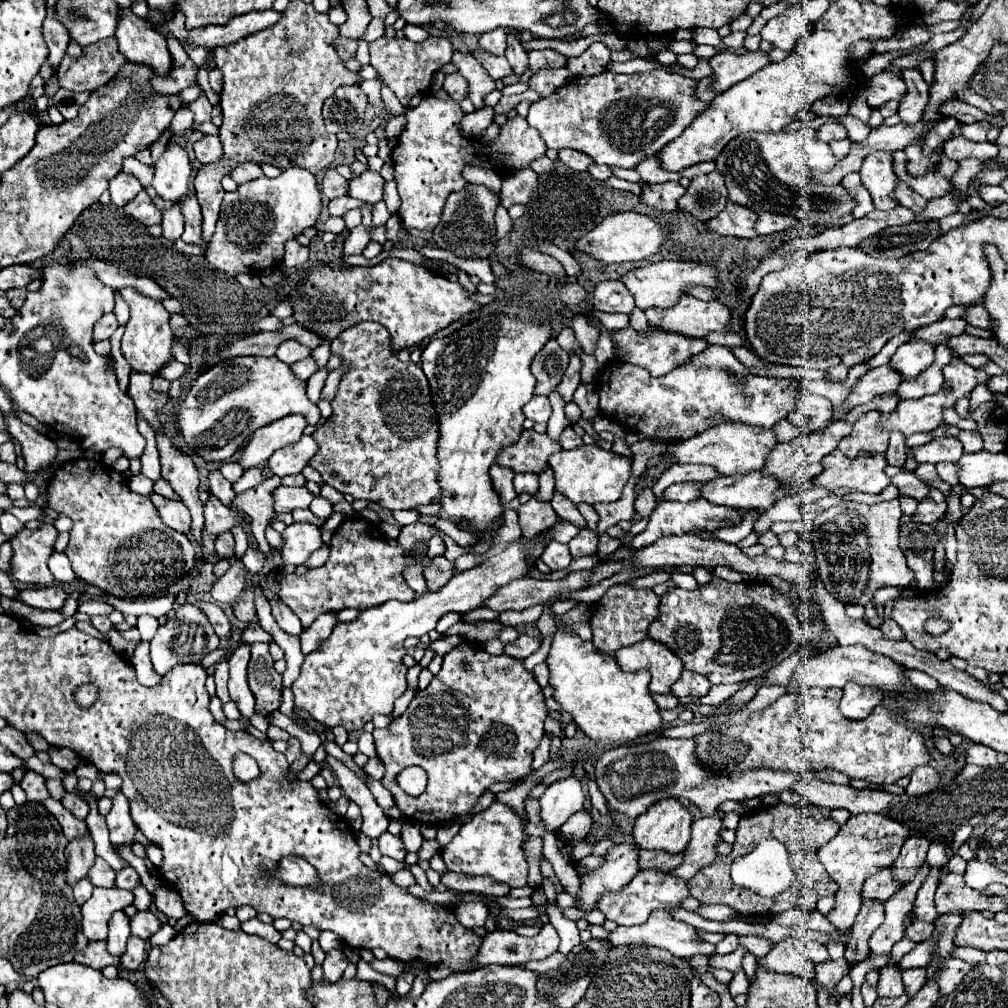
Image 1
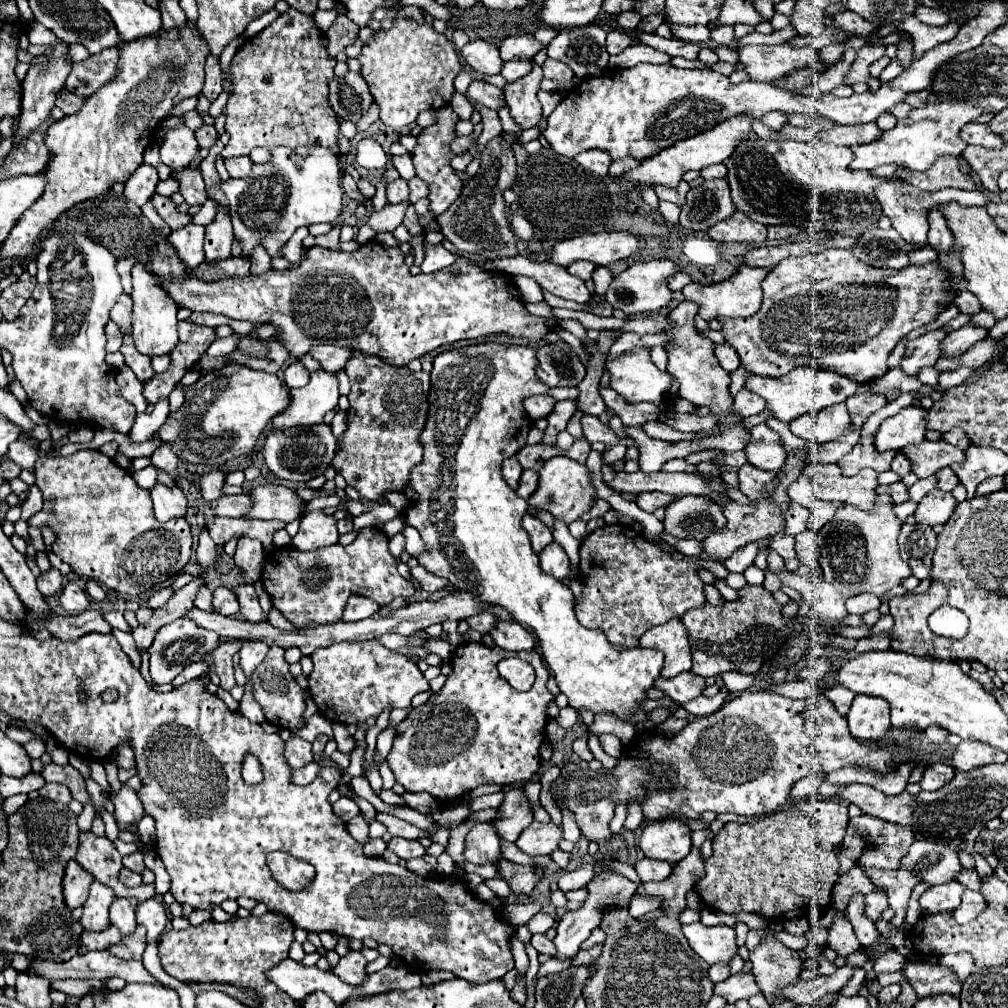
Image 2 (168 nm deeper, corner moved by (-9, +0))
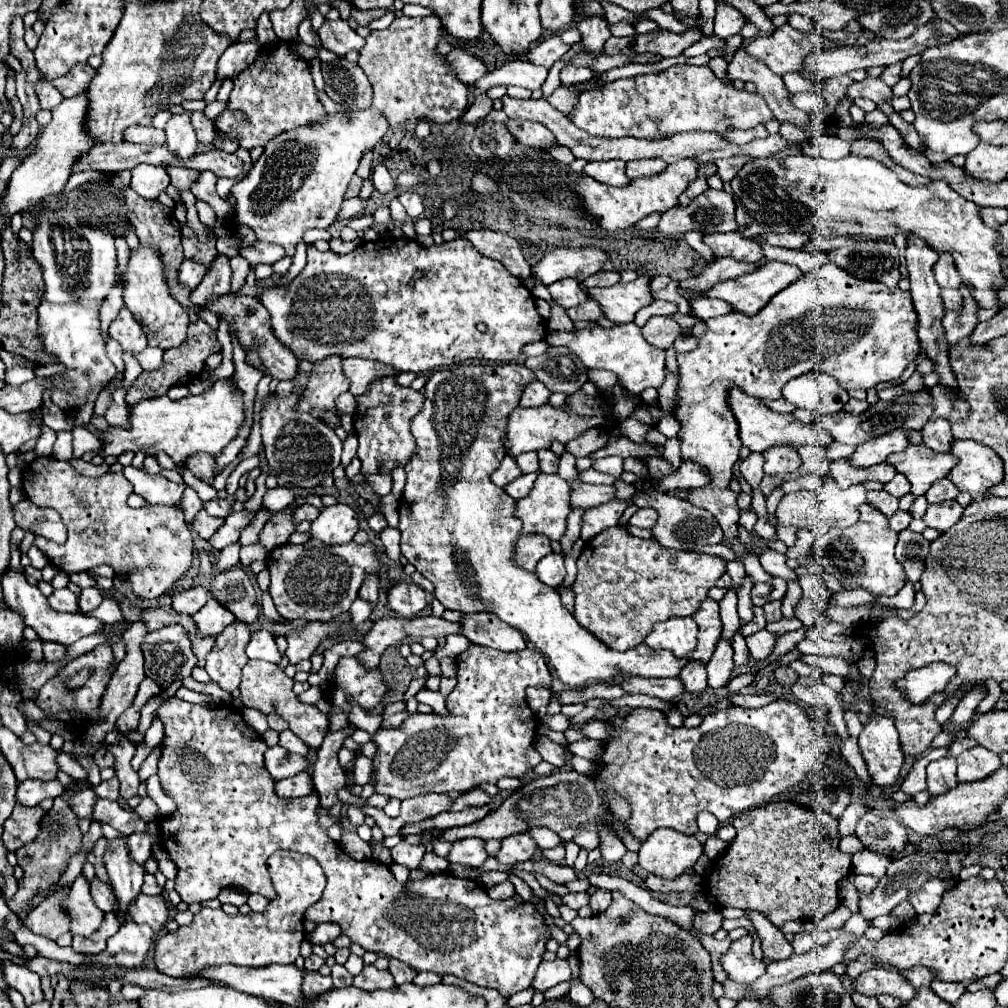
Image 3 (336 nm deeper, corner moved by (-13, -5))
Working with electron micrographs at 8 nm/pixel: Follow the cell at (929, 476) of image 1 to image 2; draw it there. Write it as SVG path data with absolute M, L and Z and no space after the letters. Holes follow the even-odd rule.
M932 475L930 479L918 479L918 481L910 487L910 499L918 503L928 491L936 489L936 483L938 483L938 477L936 477L936 475Z

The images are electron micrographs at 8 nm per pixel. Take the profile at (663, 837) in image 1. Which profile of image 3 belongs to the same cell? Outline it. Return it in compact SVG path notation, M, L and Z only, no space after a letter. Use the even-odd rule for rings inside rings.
M660 828L642 842L638 856L640 866L648 874L672 880L692 870L702 856L702 844L696 836L686 836L672 828Z

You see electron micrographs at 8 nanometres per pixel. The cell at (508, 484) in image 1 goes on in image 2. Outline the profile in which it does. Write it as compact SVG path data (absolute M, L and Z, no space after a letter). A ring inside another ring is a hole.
M510 457L502 463L502 473L504 473L504 479L506 483L512 487L512 489L518 489L518 481L520 481L520 475L522 475L522 467L520 463L516 461L516 457Z

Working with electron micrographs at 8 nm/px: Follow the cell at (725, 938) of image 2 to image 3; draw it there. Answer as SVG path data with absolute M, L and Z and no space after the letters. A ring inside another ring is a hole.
M752 936L732 942L730 950L722 956L722 966L728 978L740 984L752 984L766 970L766 962L754 958L752 954Z

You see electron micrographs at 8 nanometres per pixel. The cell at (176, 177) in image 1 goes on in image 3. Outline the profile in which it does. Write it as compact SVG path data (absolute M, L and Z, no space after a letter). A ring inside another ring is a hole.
M184 112L184 114L174 114L166 128L166 144L168 148L178 154L180 158L190 158L196 148L198 148L198 140L196 140L196 132L190 124L190 112Z

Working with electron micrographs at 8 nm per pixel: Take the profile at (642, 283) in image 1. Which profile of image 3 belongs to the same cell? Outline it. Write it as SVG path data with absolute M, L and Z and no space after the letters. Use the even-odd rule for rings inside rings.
M640 276L630 284L616 284L610 288L590 288L588 298L600 304L604 318L616 324L626 324L634 320L634 314L640 308L654 302L648 284L650 284L648 276Z

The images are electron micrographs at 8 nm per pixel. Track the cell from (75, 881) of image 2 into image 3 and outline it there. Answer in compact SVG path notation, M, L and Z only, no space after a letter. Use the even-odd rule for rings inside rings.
M68 886L58 890L54 896L50 896L48 900L44 900L38 908L34 908L24 920L22 924L34 932L34 934L42 934L50 940L56 940L58 936L68 932L68 916L60 910L60 898L64 898L64 894L68 894Z

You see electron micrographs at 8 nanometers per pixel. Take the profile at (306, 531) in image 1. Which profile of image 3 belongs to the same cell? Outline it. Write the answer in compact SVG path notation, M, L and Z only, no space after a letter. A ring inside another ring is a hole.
M334 504L320 512L320 516L312 522L310 538L322 540L324 544L348 544L358 532L358 516L346 504Z

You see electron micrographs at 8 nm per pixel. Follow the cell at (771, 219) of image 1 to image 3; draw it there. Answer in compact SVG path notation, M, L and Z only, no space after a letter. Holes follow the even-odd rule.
M786 232L786 234L768 234L766 242L772 246L782 246L782 248L802 248L802 244L808 242L808 234L800 234L800 232Z

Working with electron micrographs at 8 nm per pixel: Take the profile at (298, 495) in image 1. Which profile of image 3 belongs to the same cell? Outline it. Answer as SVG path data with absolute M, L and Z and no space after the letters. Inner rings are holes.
M244 510L230 514L228 518L224 518L224 524L220 526L220 530L214 532L214 536L208 540L208 544L210 544L214 550L222 550L224 546L238 542L240 530L242 530L254 516L256 516L256 514L248 514L248 512L244 512Z

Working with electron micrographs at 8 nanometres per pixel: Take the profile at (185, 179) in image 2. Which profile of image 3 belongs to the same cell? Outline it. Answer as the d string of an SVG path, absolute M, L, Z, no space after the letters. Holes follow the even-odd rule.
M166 166L166 172L172 180L172 186L178 190L190 190L190 184L196 180L196 172L188 168L176 168L176 166Z

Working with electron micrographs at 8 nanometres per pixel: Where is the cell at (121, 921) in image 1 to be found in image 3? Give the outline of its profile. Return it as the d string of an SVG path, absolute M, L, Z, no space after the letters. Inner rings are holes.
M124 836L108 840L106 852L104 852L104 866L110 874L114 892L120 900L122 914L126 914L128 902L132 902L136 894L140 894L144 868L136 860L130 858L130 850L128 850Z

